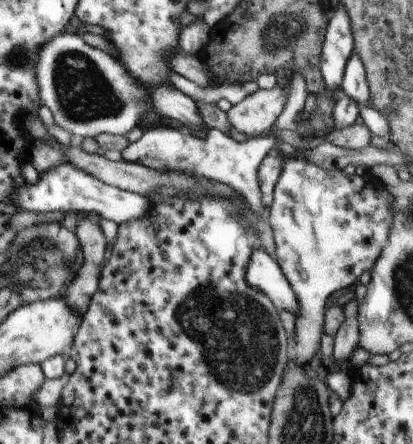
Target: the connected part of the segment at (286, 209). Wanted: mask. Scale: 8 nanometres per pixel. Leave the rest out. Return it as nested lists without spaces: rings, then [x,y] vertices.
[[[296,148],[296,154],[282,164],[277,182],[272,190],[272,203],[267,218],[275,245],[274,259],[287,279],[296,300],[294,325],[292,330],[292,362],[298,367],[309,364],[319,350],[319,338],[323,328],[325,300],[331,292],[353,284],[363,273],[369,272],[378,260],[388,241],[390,227],[394,220],[391,214],[393,198],[385,192],[383,185],[373,188],[365,175],[346,175],[341,169],[333,172],[308,163],[304,159],[306,149]]]

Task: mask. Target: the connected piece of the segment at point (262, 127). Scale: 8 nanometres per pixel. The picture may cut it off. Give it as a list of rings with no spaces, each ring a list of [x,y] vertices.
[[[275,85],[269,90],[259,89],[241,102],[231,105],[225,113],[230,126],[239,134],[255,138],[269,131],[281,116],[286,104],[286,91]]]

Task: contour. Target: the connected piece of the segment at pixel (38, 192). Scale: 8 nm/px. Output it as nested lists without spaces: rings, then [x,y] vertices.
[[[69,162],[50,168],[39,176],[39,180],[35,184],[24,182],[12,195],[12,201],[18,210],[31,210],[31,212],[39,212],[39,214],[53,212],[53,210],[74,213],[93,212],[101,219],[111,220],[119,226],[131,221],[139,221],[152,209],[152,200],[149,197],[108,185],[88,175],[86,171],[75,168]]]

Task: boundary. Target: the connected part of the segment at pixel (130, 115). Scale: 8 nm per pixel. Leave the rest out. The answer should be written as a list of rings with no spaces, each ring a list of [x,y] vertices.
[[[58,34],[42,46],[36,61],[38,99],[50,109],[54,123],[81,138],[97,134],[121,134],[135,129],[145,112],[157,113],[183,124],[185,130],[201,130],[205,124],[196,102],[171,86],[149,87],[132,77],[113,56],[83,42],[79,34]]]

